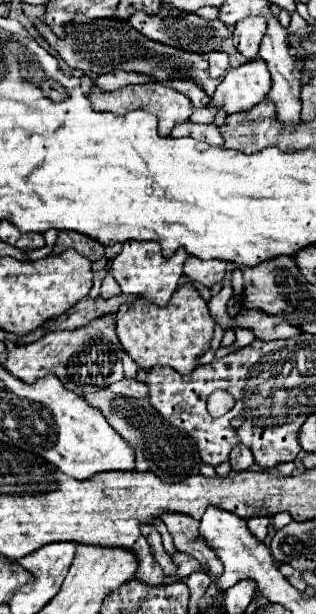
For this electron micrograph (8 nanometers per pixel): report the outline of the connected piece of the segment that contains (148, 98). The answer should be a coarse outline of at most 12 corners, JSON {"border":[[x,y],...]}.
{"border":[[161,83],[101,91],[89,101],[95,111],[125,115],[155,113],[159,135],[169,137],[189,119],[193,105]]}

